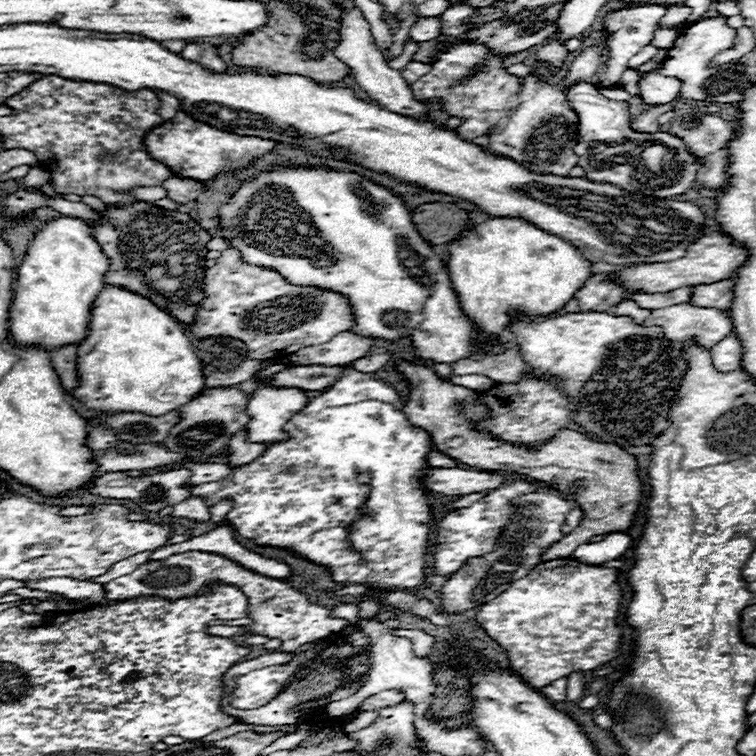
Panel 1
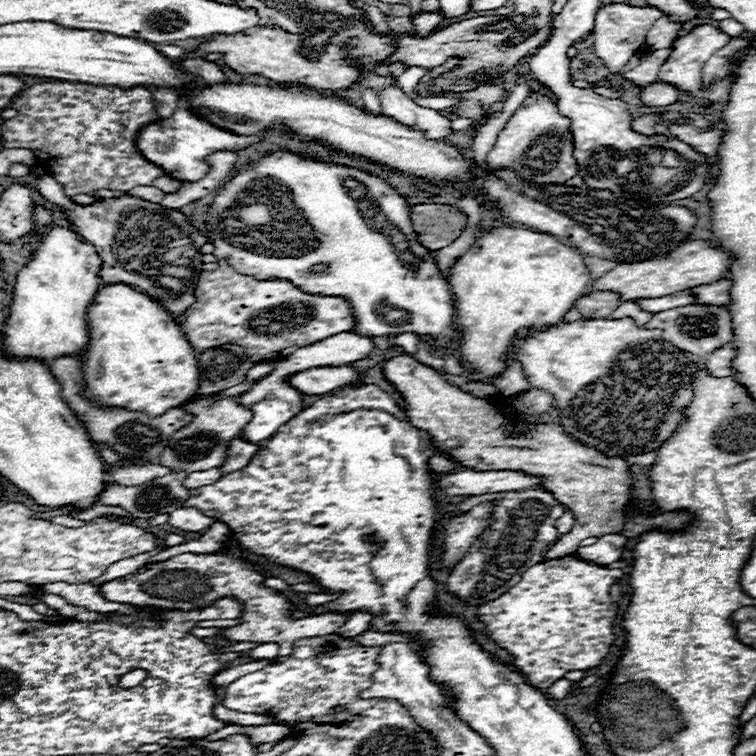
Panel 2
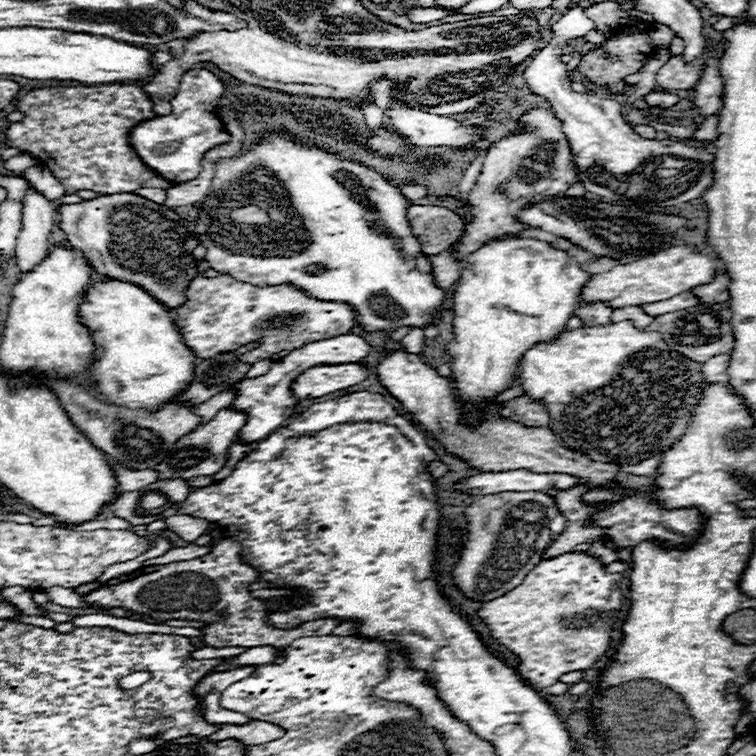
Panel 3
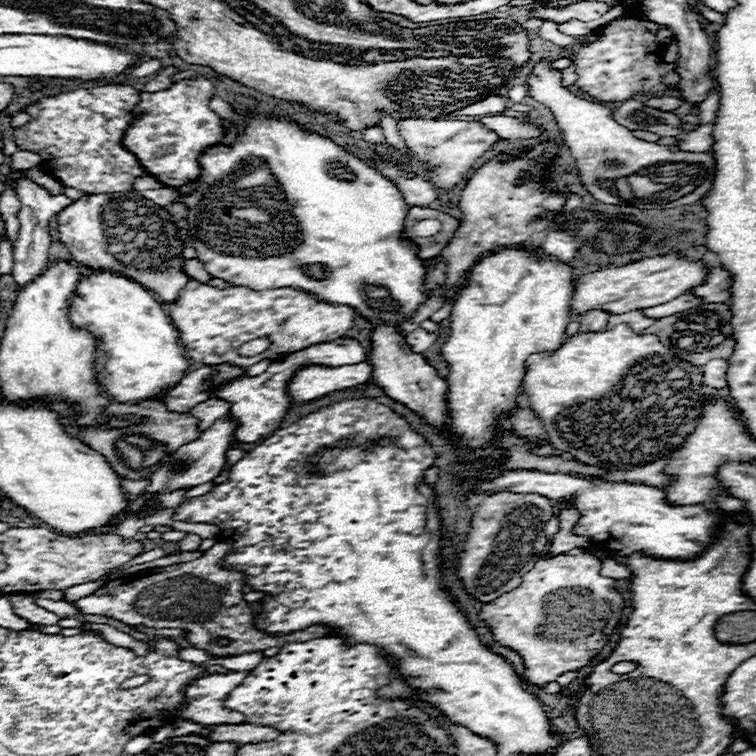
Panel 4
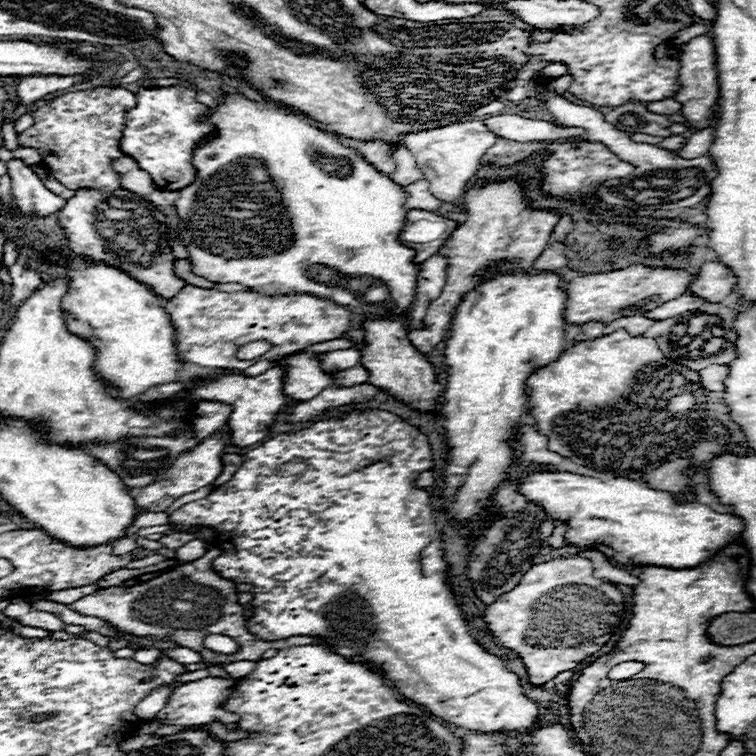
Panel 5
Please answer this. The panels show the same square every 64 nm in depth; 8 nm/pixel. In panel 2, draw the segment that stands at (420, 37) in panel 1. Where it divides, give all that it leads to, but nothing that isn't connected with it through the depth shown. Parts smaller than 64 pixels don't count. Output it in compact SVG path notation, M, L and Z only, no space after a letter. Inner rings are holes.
M420 12L412 16L412 35L425 38L432 30L436 30L438 22L444 18L442 12Z

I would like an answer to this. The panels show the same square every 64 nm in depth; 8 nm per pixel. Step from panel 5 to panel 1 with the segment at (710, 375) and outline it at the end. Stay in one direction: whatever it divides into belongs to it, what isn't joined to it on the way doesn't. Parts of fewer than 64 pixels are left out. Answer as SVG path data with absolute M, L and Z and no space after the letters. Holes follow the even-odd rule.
M730 334L724 342L718 342L712 348L712 364L718 372L734 372L740 368L742 346L736 334Z

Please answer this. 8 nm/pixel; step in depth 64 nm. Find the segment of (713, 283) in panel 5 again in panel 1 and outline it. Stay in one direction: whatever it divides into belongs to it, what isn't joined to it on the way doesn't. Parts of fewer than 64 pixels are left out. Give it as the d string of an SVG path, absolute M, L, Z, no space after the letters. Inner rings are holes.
M720 280L714 284L700 284L692 288L692 304L704 306L704 308L718 308L718 310L730 310L732 306L732 280Z

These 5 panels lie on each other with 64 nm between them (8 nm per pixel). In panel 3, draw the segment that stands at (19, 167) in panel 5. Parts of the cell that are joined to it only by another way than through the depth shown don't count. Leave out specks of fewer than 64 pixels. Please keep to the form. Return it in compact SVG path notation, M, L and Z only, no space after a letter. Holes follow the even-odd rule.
M28 188L22 204L22 228L16 240L16 264L20 274L32 272L50 252L50 226L54 222L54 212L62 204L74 204L84 199L71 194L62 196L56 202L46 200L36 188Z

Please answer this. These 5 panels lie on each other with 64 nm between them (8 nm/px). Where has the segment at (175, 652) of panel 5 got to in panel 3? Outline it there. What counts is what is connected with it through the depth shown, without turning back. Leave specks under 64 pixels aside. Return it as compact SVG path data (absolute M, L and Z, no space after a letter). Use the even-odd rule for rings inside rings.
M198 648L190 656L194 660L210 660L210 658L232 658L244 652L246 648Z

